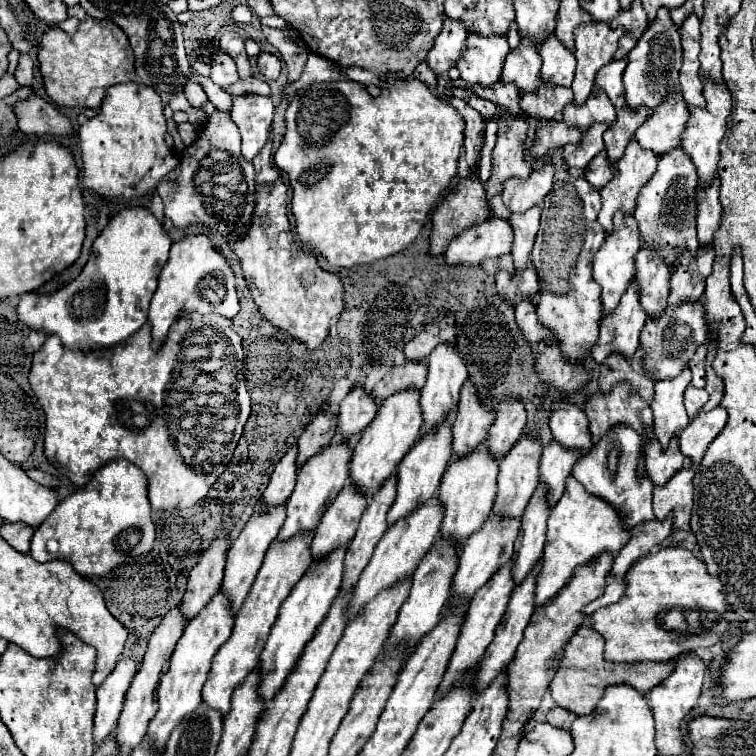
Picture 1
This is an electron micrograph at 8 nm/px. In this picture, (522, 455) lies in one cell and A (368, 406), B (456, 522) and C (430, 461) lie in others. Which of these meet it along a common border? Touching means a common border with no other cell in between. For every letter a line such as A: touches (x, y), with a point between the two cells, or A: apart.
A: apart
B: touches (497, 484)
C: apart

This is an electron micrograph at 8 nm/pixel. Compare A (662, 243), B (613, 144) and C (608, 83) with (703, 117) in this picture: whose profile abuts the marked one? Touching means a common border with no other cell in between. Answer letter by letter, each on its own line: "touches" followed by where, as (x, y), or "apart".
A: touches (691, 162)
B: apart
C: apart

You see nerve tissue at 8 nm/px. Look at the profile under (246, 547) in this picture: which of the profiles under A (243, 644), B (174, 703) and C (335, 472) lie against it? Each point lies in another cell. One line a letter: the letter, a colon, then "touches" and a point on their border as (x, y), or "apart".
A: touches (256, 576)
B: touches (227, 602)
C: touches (283, 521)

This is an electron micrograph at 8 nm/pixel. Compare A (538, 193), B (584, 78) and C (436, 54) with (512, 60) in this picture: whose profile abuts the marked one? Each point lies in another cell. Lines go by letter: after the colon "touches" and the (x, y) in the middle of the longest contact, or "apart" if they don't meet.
A: apart
B: apart
C: apart

